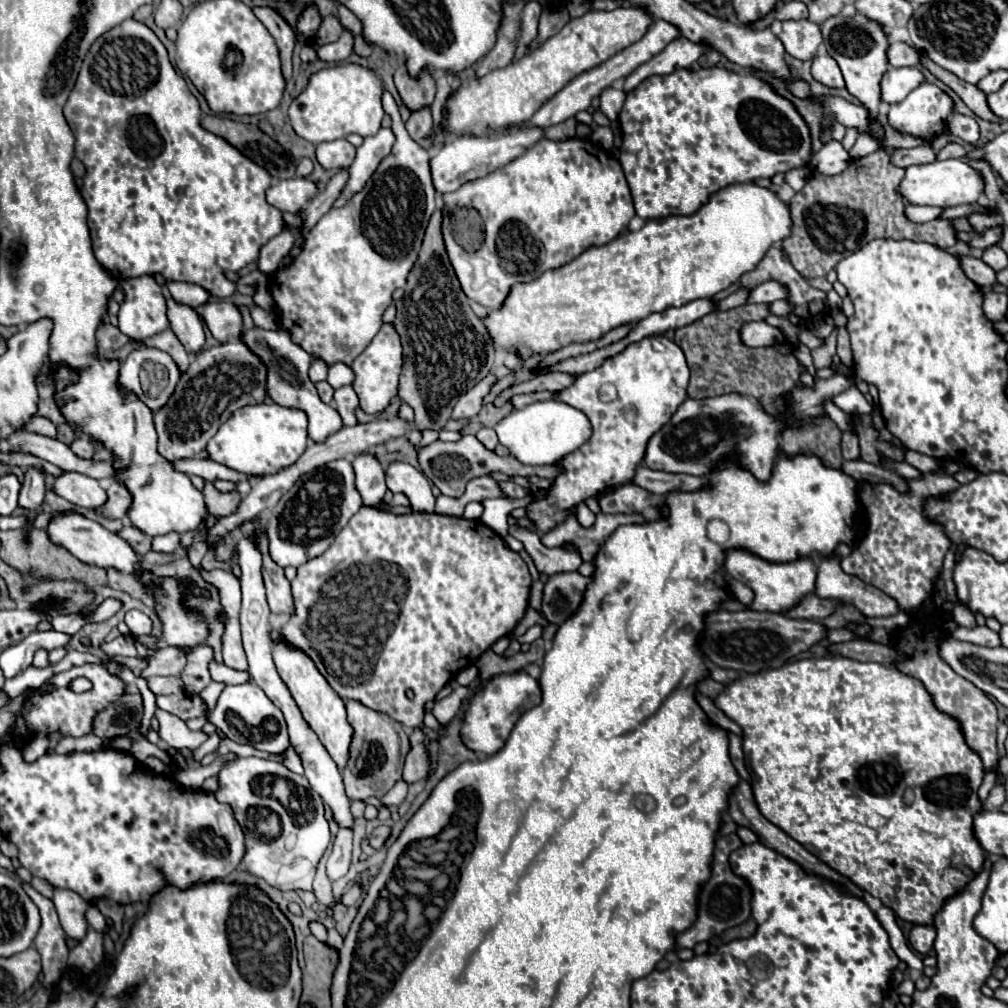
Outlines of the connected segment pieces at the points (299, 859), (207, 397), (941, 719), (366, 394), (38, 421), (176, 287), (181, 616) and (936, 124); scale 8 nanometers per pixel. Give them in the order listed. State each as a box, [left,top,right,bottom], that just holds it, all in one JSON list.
[[215,758,331,890],[155,342,267,460],[715,658,987,926],[351,322,403,416],[25,416,56,438],[169,282,211,308],[139,578,207,648],[889,82,953,142]]

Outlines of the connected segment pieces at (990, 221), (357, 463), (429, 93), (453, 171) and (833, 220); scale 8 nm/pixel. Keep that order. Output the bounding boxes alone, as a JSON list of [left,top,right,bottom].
[[969,214,1003,234],[353,452,387,506],[395,64,435,112],[431,128,543,194],[783,150,957,278]]

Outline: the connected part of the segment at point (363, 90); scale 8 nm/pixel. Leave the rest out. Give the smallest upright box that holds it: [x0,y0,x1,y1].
[289,64,383,144]

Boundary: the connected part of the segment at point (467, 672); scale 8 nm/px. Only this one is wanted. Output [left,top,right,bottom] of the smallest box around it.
[455,664,479,686]

